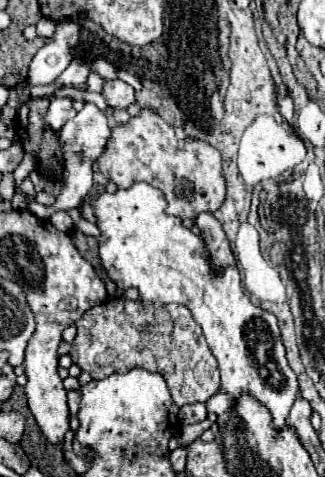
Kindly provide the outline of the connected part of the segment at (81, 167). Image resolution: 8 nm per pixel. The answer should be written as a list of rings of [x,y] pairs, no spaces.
[[[86,102],[84,108],[74,116],[74,120],[68,120],[66,126],[60,130],[60,146],[62,146],[62,152],[64,152],[64,160],[66,160],[66,168],[64,168],[64,174],[62,174],[62,192],[60,196],[56,198],[56,204],[54,206],[44,206],[44,204],[38,204],[38,202],[32,202],[28,206],[28,210],[32,214],[36,214],[40,220],[48,220],[56,210],[68,210],[68,208],[78,208],[82,198],[90,192],[94,180],[94,170],[92,170],[92,164],[100,158],[100,154],[104,152],[106,144],[110,140],[110,126],[105,113],[102,110],[98,110],[92,102]]]

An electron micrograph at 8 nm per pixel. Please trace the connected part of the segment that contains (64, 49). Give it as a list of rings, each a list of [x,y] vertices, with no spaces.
[[[62,22],[56,24],[52,40],[38,50],[30,64],[30,76],[44,76],[44,84],[54,82],[62,70],[72,62],[72,50],[78,44],[78,24]]]

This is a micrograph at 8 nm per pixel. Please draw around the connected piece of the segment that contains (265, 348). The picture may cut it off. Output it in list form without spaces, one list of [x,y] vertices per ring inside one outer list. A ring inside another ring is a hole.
[[[136,182],[128,190],[116,190],[116,194],[104,192],[98,196],[94,212],[102,230],[98,238],[102,266],[118,288],[138,288],[144,302],[176,302],[190,308],[218,360],[218,392],[230,396],[228,414],[234,410],[236,400],[248,394],[268,408],[276,430],[286,428],[288,412],[298,396],[298,378],[288,366],[276,316],[248,300],[236,268],[214,274],[208,258],[202,254],[204,240],[186,230],[180,218],[164,214],[164,206],[164,194],[146,182]]]

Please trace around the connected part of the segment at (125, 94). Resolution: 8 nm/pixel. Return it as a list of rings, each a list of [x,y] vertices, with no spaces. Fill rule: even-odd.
[[[118,78],[116,80],[108,80],[102,94],[106,96],[106,100],[110,102],[112,108],[128,108],[130,104],[136,102],[134,88],[130,84],[118,80]]]

